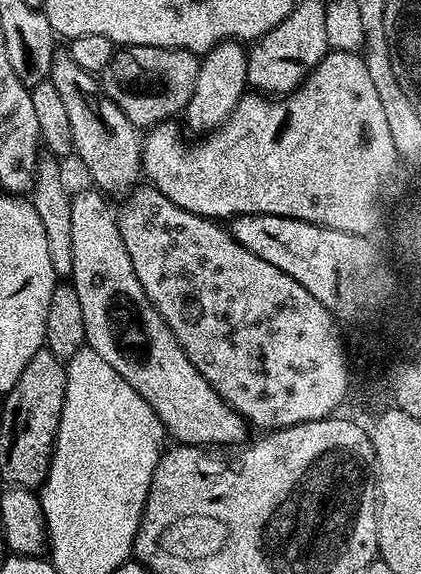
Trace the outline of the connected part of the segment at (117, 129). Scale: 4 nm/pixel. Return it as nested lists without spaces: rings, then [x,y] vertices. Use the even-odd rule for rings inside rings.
[[[57,52],[53,57],[50,80],[61,96],[62,104],[66,106],[72,148],[92,177],[92,185],[105,195],[131,194],[142,181],[142,137],[136,134],[139,133],[137,126],[132,125],[130,119],[126,119],[119,107],[104,94],[99,80],[93,74],[82,71],[82,67],[78,67],[67,52]]]

